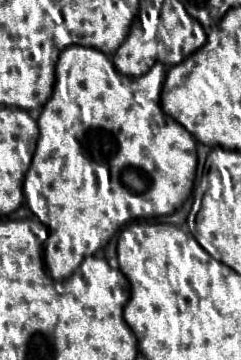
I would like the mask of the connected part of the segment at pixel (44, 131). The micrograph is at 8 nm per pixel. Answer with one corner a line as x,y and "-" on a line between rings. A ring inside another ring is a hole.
74,44
74,46
68,46
66,50
60,52
60,60
56,64
54,94
46,102
46,106
44,106
44,110
42,110
42,114
40,114
37,120
39,137
36,144
36,152
33,154
32,162
23,185
23,193
28,208
48,230
48,238
44,242
44,262
47,271
50,272
50,276
54,280
66,280
68,276
72,276
80,268
80,264
82,264
82,260
86,256
92,256
96,250
104,248
108,244
108,240
126,224
132,222
132,220
168,216
174,210
178,210
188,200
188,196
191,196
197,167
197,142
194,136
190,136
190,132
186,132
186,128
182,128
182,124
178,124
172,118
166,118
164,112
162,112
162,108
160,108
160,90
162,90
162,84
164,84
164,74
166,74
164,64
154,64
154,68
150,68
150,72
146,72
140,78
124,76
124,74
120,74
114,68
114,64
110,62
110,58
106,54
102,54
100,50
96,50
96,48
86,48
86,46
76,46

